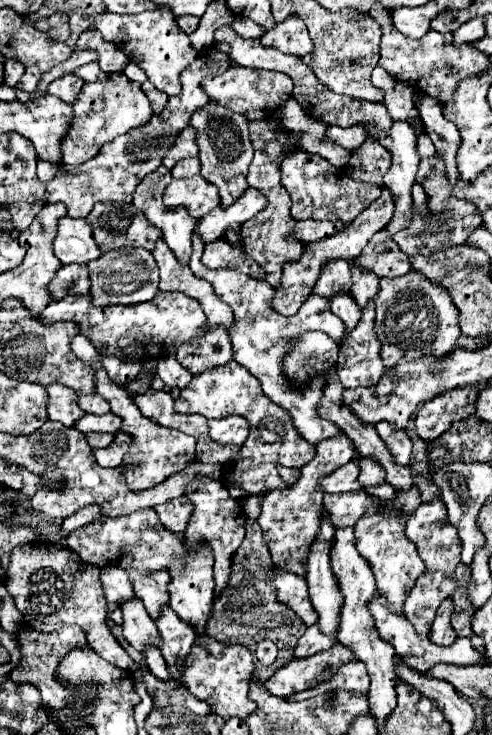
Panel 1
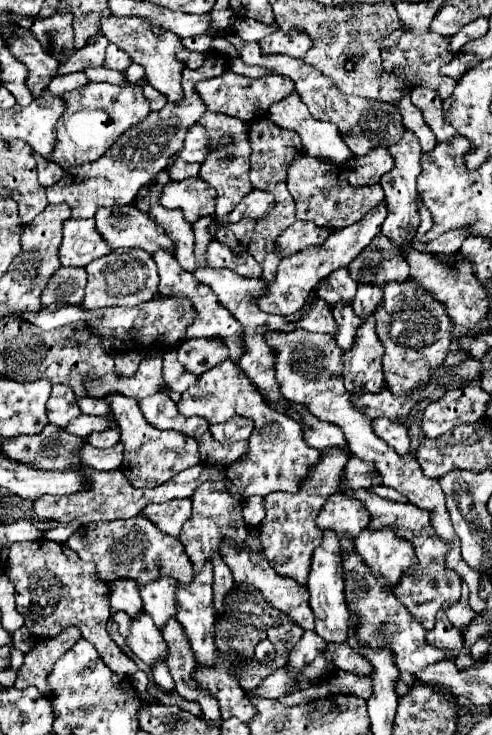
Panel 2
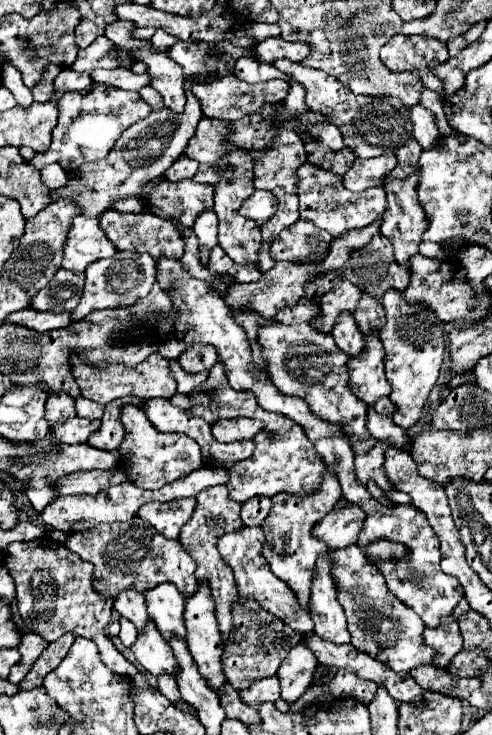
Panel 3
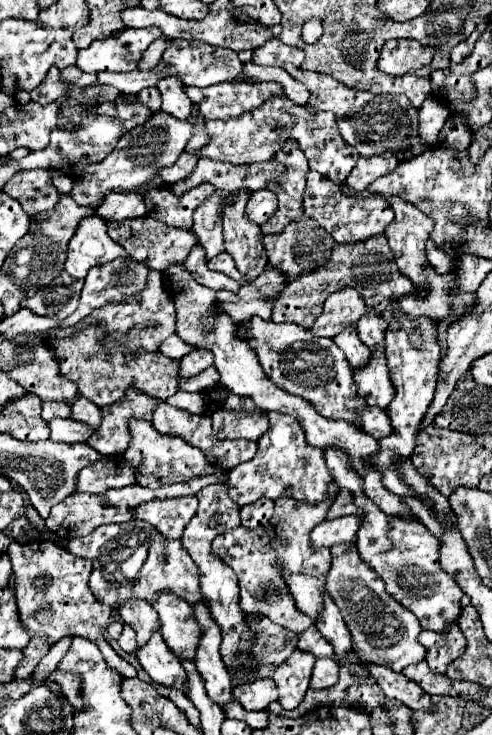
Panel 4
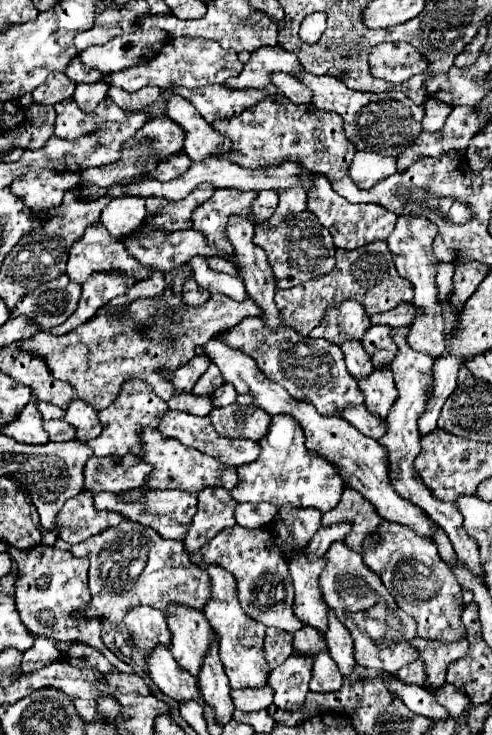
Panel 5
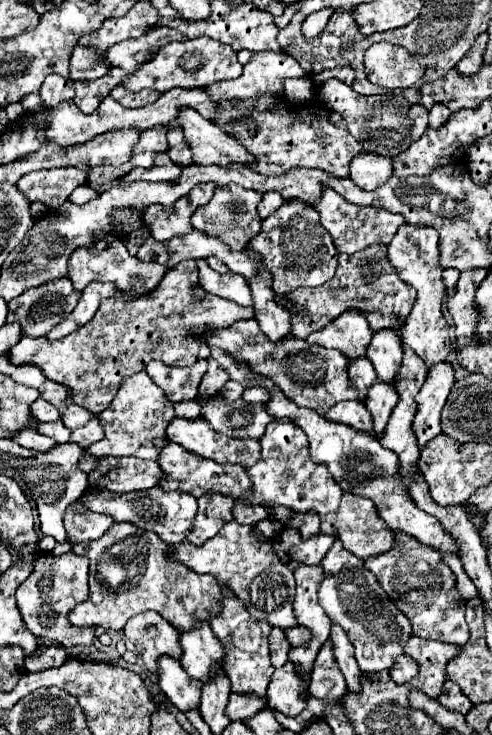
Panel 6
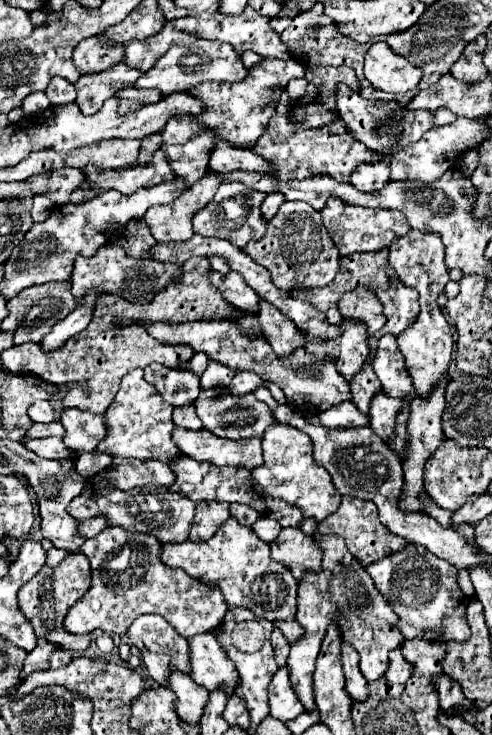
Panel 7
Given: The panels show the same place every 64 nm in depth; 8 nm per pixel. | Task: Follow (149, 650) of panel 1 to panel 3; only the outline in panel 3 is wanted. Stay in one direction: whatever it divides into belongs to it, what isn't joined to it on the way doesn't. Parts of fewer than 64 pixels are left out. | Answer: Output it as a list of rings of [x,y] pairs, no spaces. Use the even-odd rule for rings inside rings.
[[[160,674],[160,676],[156,678],[156,682],[158,682],[158,690],[160,690],[170,702],[174,702],[174,700],[180,698],[180,692],[178,692],[178,688],[176,688],[176,680],[174,680],[172,674]]]

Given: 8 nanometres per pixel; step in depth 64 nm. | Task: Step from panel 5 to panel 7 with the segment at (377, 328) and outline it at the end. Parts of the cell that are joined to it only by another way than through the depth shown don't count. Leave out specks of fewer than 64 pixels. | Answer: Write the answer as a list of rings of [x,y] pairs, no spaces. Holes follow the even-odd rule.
[[[384,334],[378,340],[376,352],[372,356],[372,368],[388,396],[404,398],[410,390],[414,390],[408,370],[404,366],[404,356],[396,344],[396,336]]]

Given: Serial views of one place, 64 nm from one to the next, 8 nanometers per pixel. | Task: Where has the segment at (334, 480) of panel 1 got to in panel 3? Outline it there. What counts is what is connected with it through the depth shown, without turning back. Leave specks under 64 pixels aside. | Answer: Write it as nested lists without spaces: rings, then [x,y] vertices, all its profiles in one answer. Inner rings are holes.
[[[380,442],[376,446],[376,450],[368,456],[356,456],[354,460],[354,476],[358,484],[368,484],[370,480],[374,480],[382,490],[392,490],[392,484],[388,484],[388,480],[384,480],[384,470],[382,470],[382,456],[384,456],[384,448],[388,448],[390,444]]]

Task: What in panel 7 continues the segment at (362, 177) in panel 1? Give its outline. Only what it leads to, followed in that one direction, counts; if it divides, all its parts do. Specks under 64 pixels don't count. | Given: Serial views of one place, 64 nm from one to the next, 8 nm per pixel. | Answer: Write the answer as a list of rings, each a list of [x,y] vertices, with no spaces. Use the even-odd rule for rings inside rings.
[[[364,162],[358,164],[350,176],[350,184],[354,184],[362,192],[376,192],[390,182],[388,164],[380,162]]]

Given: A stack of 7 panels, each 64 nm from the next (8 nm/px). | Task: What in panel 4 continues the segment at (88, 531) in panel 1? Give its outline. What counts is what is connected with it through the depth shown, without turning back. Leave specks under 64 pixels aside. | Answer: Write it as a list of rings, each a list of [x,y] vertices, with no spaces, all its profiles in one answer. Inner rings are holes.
[[[132,518],[124,524],[98,526],[92,534],[66,542],[66,548],[74,556],[92,560],[94,570],[90,576],[90,590],[100,602],[110,604],[112,608],[118,608],[118,604],[128,598],[144,598],[152,602],[162,590],[174,592],[190,604],[202,600],[196,562],[192,562],[180,540],[164,538],[148,522]]]

